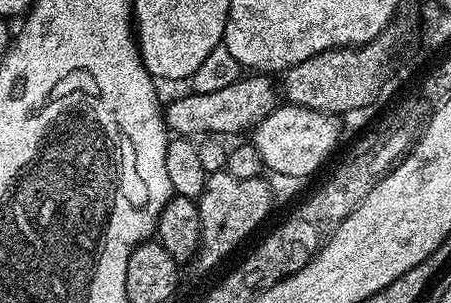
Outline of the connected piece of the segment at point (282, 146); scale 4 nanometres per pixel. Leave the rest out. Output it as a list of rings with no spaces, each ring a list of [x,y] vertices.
[[[279,104],[251,131],[251,144],[263,156],[266,171],[274,170],[285,178],[305,178],[313,174],[333,154],[341,138],[338,115],[311,108]]]

